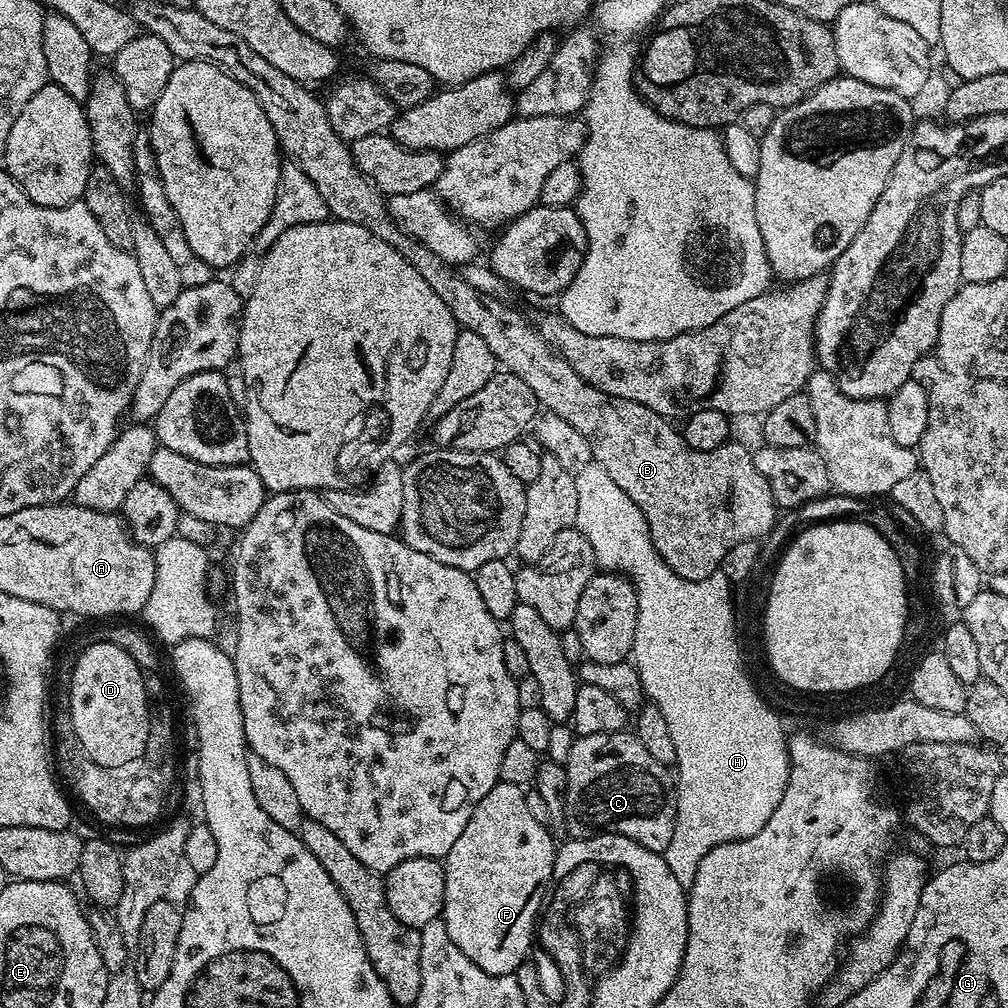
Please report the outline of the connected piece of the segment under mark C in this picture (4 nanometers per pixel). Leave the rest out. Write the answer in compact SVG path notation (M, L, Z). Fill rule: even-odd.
M631 731L614 734L590 734L576 739L570 750L566 765L568 770L568 789L566 790L566 810L564 811L564 830L571 839L585 840L591 836L601 836L604 832L622 834L627 840L638 842L653 854L663 854L674 838L676 821L676 793L674 780L669 769L656 761L646 746Z

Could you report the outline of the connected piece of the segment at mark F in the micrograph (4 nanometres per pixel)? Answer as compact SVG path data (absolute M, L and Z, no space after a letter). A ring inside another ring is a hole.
M497 782L490 790L490 794L486 794L486 798L482 798L482 802L478 802L474 814L470 814L470 822L466 822L466 830L462 830L462 834L458 834L458 842L454 842L454 846L450 846L448 855L443 857L444 881L446 882L444 911L442 913L444 925L454 942L454 946L458 946L458 950L462 950L462 954L466 954L466 958L470 958L470 962L474 962L474 966L486 970L486 974L491 976L513 975L516 967L523 960L529 959L531 952L528 951L532 948L532 940L534 944L534 933L538 928L538 917L548 891L548 883L552 880L552 872L558 868L556 864L557 847L557 841L548 831L545 821L534 818L534 814L530 814L530 806L526 806L525 789L513 784Z

